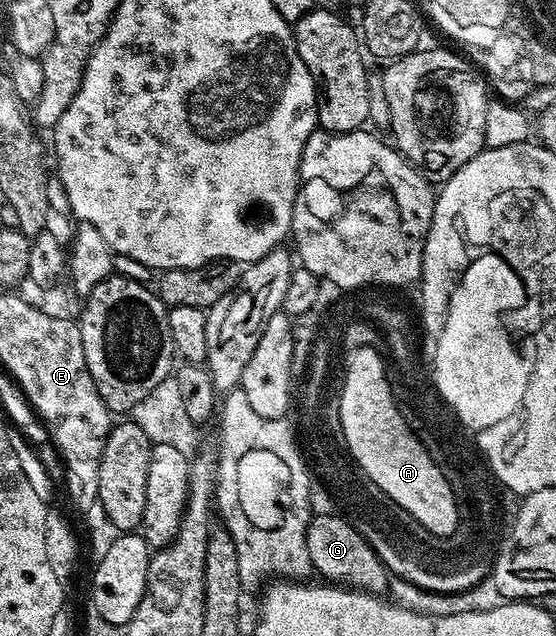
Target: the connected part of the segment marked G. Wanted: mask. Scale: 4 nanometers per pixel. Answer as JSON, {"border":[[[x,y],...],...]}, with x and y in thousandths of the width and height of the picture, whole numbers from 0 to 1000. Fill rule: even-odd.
{"border":[[[561,811],[552,830],[552,858],[556,860],[559,893],[568,903],[576,901],[581,906],[576,909],[583,915],[610,917],[619,907],[624,912],[619,915],[626,921],[647,929],[676,936],[691,931],[687,926],[696,920],[700,898],[638,830],[626,830],[619,821],[597,818],[597,813]]]}

